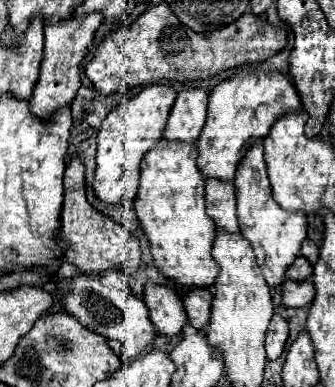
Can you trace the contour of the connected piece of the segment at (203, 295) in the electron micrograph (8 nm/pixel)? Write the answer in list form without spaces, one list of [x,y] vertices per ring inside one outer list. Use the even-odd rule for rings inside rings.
[[[205,287],[197,289],[187,289],[181,293],[181,299],[185,303],[185,311],[189,317],[189,323],[197,329],[203,329],[209,323],[209,313],[211,313],[211,291]]]

